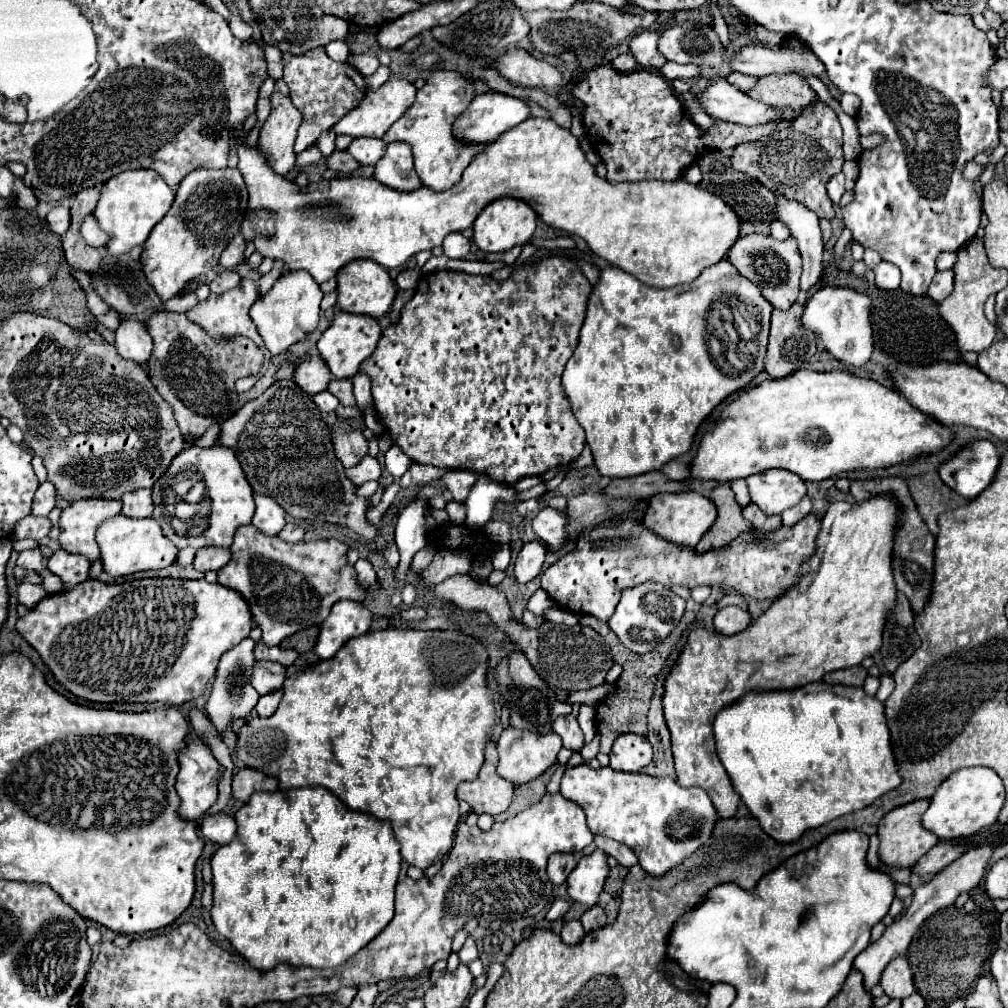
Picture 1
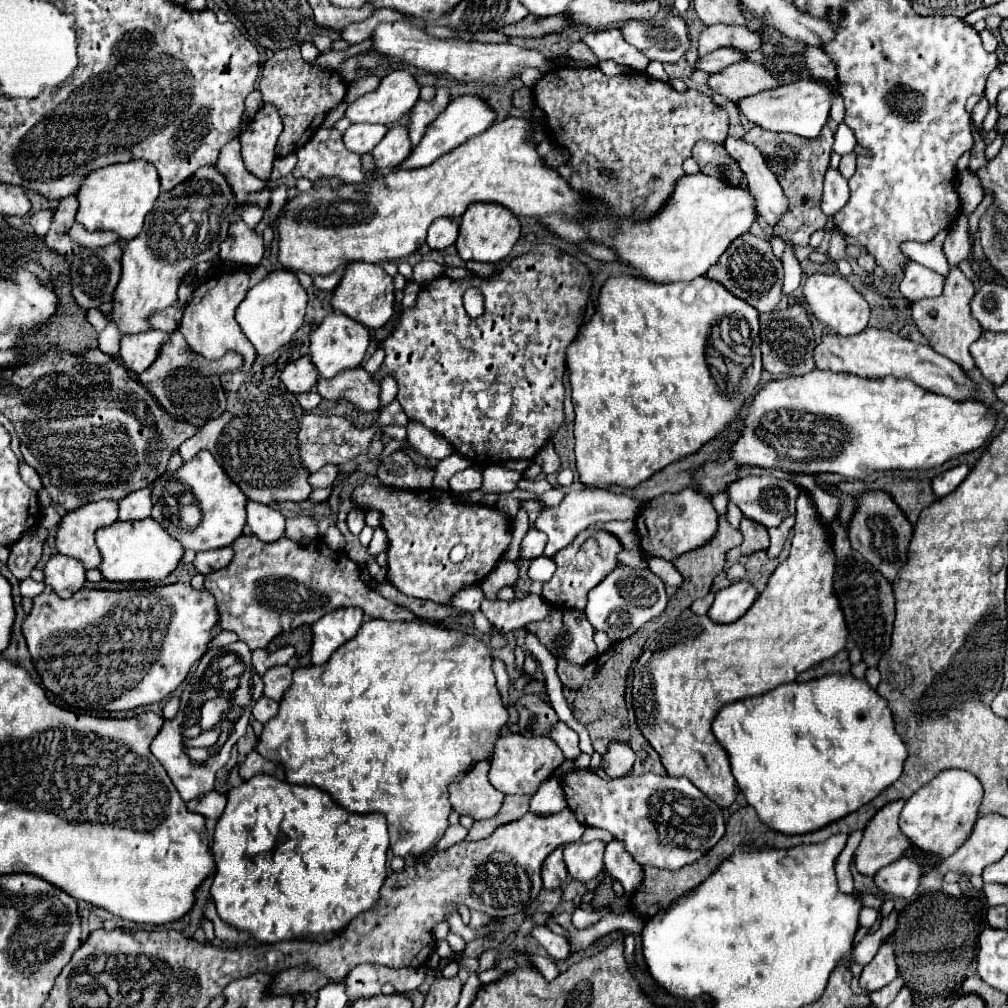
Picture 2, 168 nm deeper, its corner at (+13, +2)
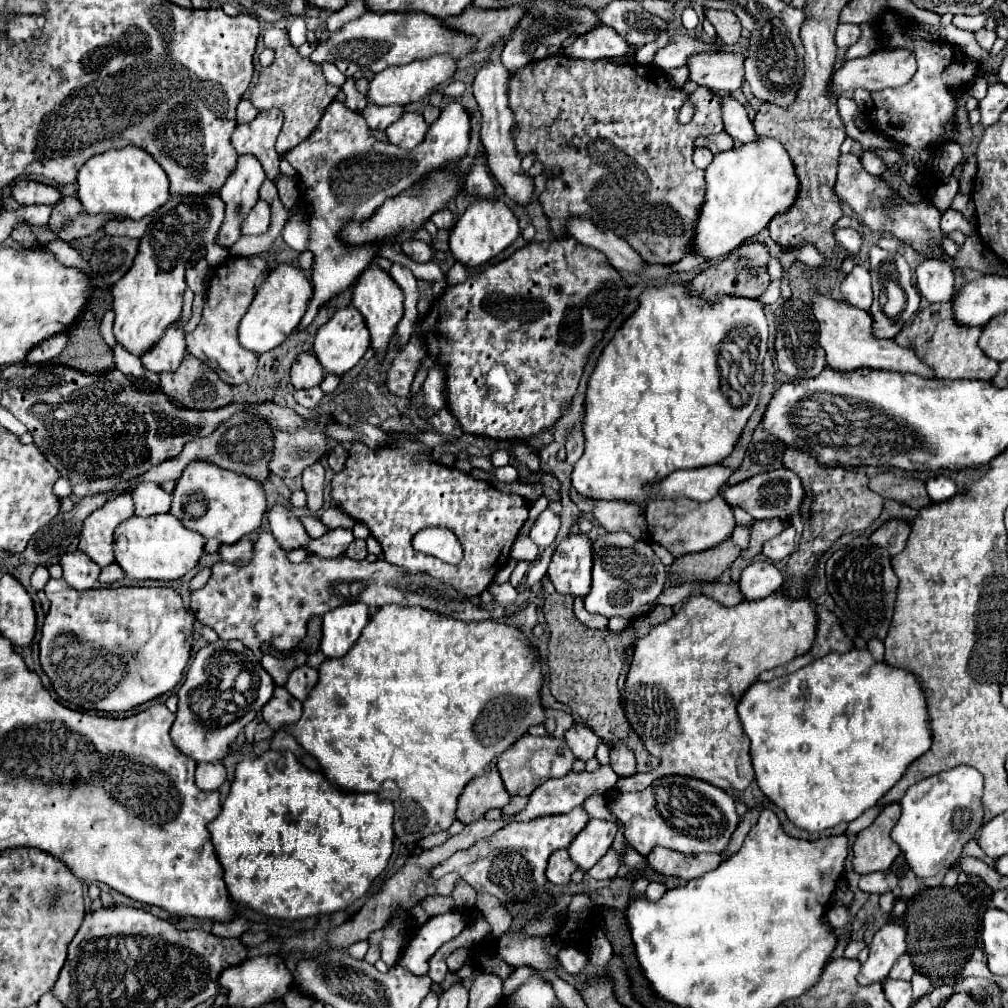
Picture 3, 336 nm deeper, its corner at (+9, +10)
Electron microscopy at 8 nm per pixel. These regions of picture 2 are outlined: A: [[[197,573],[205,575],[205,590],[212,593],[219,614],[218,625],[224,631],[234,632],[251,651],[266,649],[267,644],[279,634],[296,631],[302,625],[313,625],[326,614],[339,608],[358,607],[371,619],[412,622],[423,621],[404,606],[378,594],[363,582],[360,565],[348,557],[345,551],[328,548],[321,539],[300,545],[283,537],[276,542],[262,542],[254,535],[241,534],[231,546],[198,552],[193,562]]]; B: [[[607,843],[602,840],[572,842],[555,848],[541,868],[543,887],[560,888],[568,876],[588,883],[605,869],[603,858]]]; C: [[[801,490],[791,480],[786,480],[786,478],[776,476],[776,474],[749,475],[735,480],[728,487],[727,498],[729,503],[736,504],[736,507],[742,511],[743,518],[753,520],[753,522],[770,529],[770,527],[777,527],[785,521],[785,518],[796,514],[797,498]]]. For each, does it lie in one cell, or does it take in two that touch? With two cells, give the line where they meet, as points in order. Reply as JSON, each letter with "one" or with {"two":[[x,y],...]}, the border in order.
{"A":{"two":[[231,546],[233,556],[230,561],[219,569],[214,569],[205,575]]},"B":{"two":[[563,846],[562,859],[569,875]]},"C":"one"}

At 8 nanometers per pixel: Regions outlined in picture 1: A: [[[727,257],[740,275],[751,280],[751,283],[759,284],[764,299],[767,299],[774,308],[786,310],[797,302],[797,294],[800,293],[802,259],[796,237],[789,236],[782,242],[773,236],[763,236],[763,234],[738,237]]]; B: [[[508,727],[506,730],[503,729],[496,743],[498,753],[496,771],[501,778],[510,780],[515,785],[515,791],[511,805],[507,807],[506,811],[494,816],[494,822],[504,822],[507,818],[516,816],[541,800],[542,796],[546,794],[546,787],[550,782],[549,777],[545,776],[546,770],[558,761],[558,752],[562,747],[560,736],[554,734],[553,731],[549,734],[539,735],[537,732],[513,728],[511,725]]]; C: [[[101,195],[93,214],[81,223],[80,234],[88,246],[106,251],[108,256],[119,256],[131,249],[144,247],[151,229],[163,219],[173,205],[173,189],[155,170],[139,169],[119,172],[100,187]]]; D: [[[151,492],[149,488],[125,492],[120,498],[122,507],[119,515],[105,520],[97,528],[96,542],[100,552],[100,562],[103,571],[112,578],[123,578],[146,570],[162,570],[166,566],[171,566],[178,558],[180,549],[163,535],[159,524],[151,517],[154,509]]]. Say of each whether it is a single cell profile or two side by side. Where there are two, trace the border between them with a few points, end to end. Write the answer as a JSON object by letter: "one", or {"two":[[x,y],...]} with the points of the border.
{"A":"one","B":{"two":[[544,775],[541,774],[528,782],[515,786]]},"C":{"two":[[94,214],[97,224],[108,235],[104,247]]},"D":{"two":[[120,513],[128,517],[150,517]]}}

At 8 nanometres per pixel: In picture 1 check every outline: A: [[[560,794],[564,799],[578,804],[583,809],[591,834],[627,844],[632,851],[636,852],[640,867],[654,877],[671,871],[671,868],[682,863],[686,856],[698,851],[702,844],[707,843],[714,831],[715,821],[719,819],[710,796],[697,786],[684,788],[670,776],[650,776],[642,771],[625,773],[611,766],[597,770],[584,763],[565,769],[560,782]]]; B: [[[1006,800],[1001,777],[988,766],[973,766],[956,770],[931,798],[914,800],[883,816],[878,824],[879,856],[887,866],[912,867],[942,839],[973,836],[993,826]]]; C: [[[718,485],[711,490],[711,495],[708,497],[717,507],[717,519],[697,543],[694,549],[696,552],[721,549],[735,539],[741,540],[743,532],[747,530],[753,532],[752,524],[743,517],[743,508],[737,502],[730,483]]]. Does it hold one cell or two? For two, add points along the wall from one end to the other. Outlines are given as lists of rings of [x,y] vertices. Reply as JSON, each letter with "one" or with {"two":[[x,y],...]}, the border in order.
{"A":"one","B":{"two":[[930,798],[921,816],[921,824],[941,839]]},"C":"one"}

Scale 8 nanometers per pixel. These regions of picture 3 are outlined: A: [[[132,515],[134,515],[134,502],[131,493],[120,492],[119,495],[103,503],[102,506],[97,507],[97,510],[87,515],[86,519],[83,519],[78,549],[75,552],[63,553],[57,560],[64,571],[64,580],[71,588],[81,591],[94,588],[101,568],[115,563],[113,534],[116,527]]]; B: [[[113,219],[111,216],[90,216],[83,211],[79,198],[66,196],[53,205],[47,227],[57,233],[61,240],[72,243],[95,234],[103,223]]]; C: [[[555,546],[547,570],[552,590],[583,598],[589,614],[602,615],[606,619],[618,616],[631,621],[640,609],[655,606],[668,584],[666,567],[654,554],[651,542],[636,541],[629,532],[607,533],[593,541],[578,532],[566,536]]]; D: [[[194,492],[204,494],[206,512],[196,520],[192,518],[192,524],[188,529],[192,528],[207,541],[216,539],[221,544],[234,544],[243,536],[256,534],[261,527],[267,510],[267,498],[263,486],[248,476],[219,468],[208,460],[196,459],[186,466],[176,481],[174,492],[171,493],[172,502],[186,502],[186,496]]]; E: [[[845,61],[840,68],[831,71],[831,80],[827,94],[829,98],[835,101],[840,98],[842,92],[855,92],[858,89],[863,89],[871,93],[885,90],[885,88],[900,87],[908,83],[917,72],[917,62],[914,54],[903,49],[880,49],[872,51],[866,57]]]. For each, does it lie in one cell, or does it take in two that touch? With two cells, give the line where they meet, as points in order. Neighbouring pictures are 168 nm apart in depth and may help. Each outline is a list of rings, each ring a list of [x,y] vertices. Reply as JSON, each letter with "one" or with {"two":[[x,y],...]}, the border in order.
{"A":{"two":[[77,550],[83,551],[101,567]]},"B":{"two":[[83,211],[70,221],[57,233]]},"C":{"two":[[593,541],[590,588],[583,599]]},"D":"one","E":"one"}

